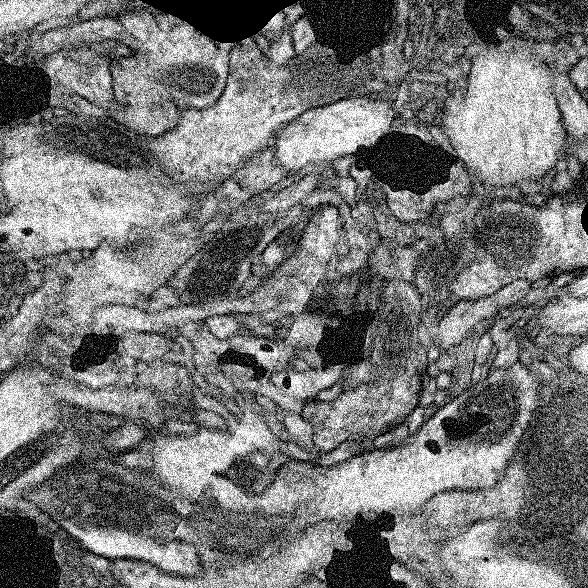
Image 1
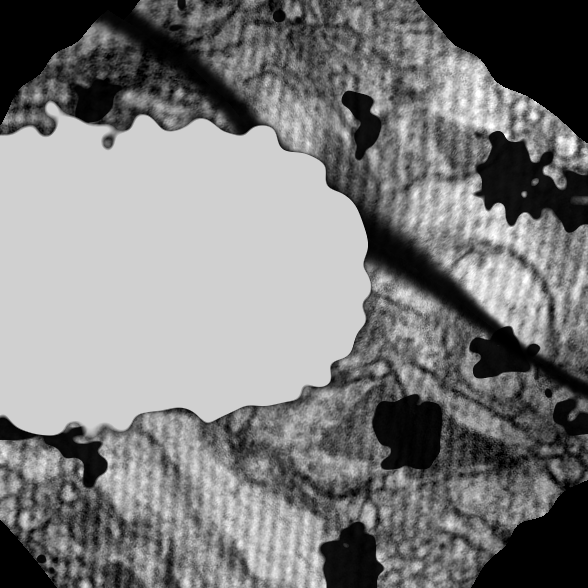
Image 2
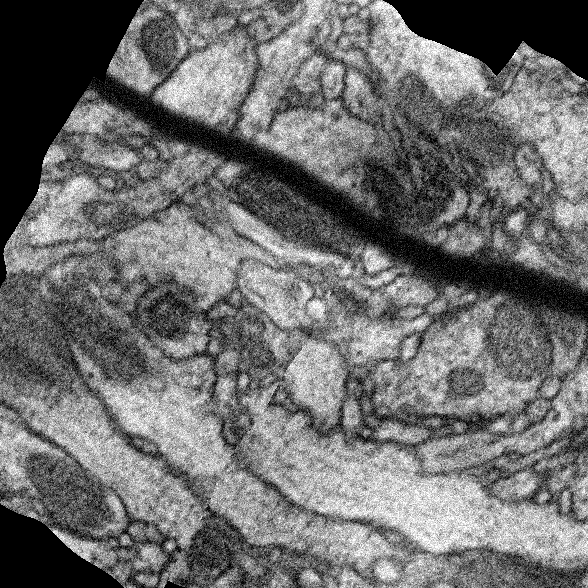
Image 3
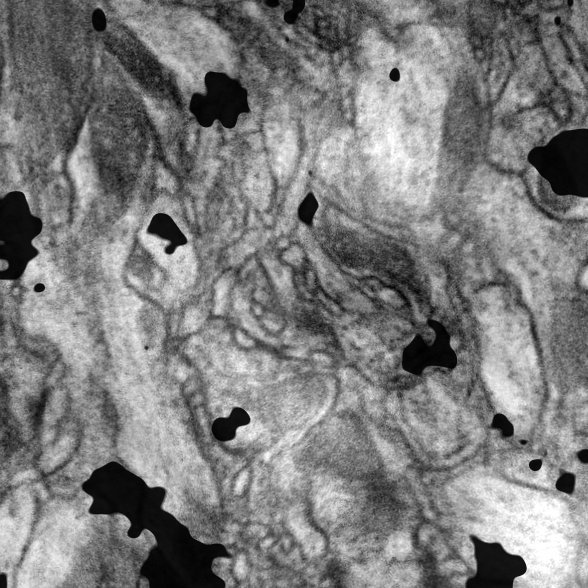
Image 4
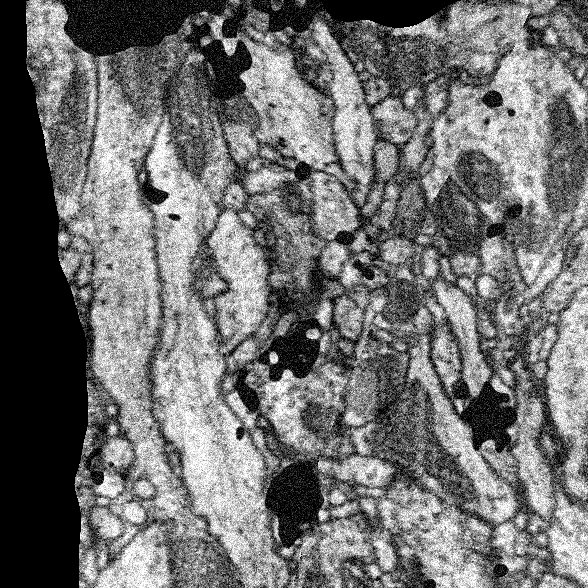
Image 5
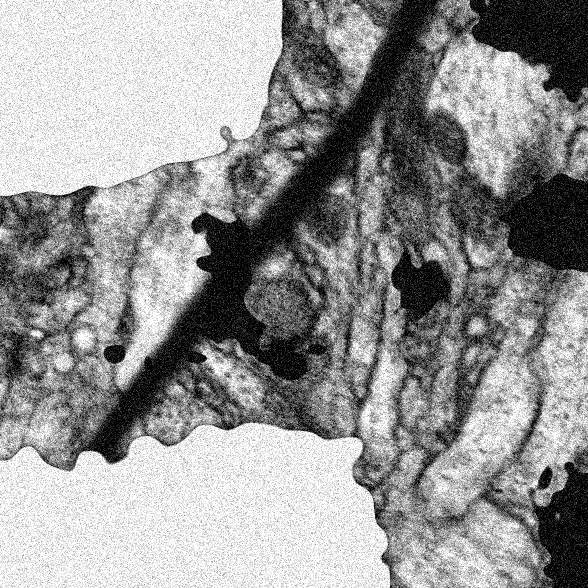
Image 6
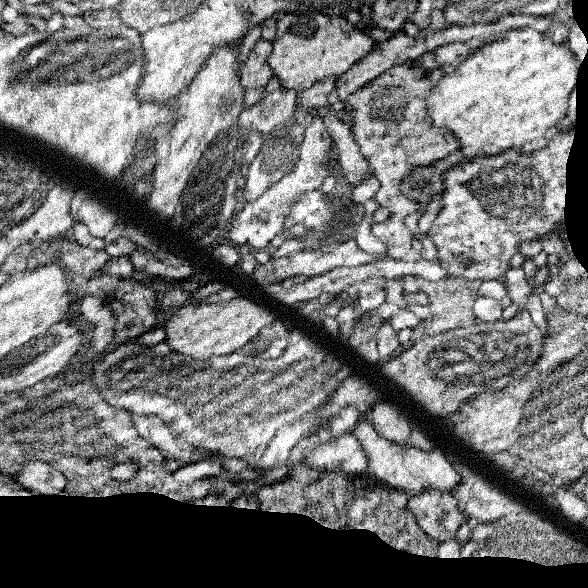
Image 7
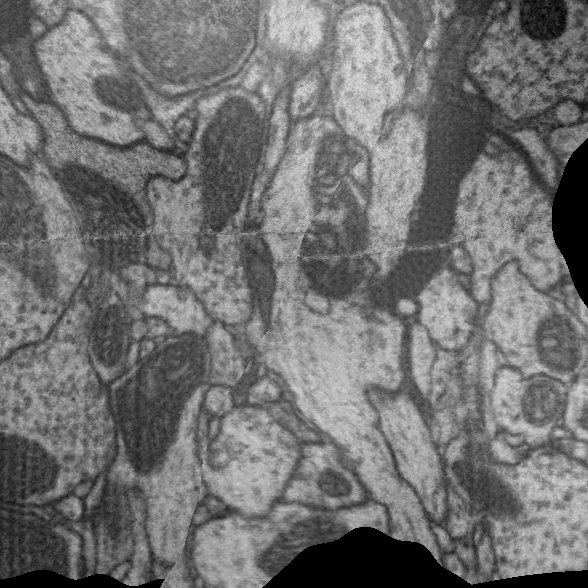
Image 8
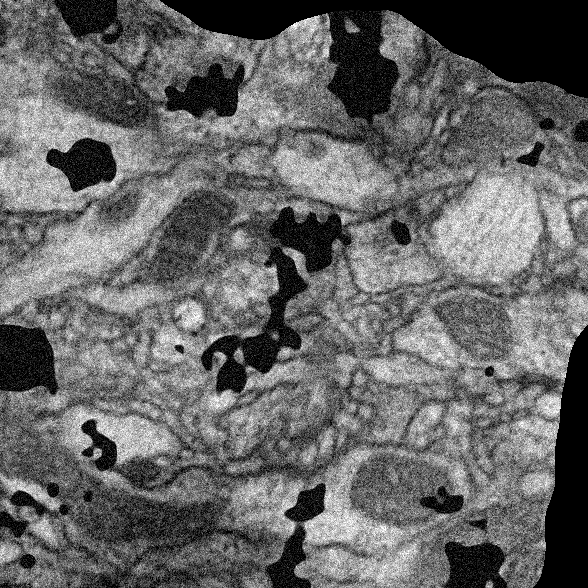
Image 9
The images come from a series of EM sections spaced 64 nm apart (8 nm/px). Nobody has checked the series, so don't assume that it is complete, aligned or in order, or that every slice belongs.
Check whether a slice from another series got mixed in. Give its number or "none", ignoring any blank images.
8

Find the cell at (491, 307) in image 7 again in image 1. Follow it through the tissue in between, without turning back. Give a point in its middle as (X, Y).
(478, 373)

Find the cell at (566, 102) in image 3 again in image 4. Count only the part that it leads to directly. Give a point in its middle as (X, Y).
(585, 348)

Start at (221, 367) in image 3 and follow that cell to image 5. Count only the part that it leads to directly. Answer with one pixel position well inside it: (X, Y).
(269, 176)

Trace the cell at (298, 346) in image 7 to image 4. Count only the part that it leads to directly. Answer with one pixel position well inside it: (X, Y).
(181, 513)

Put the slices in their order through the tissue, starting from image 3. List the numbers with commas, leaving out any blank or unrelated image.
3, 6, 5, 2, 4, 1, 9, 7

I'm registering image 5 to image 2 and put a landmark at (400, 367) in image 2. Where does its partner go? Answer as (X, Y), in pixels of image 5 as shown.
(416, 353)

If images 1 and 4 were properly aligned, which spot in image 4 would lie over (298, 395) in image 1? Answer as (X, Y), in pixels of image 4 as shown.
(229, 310)

